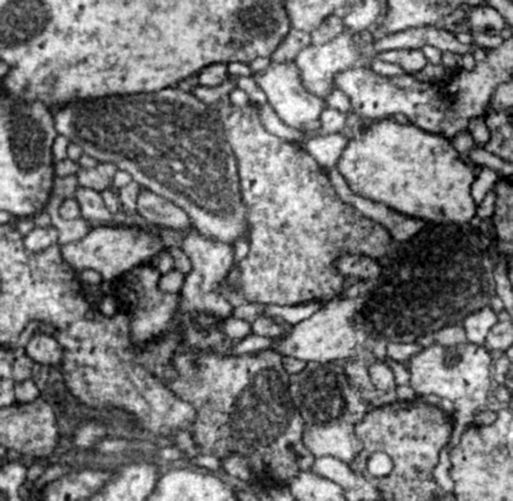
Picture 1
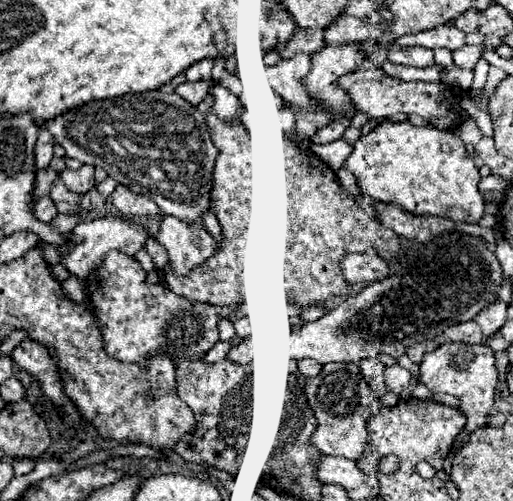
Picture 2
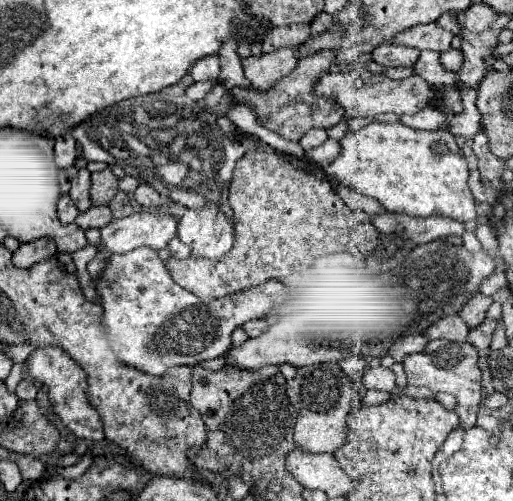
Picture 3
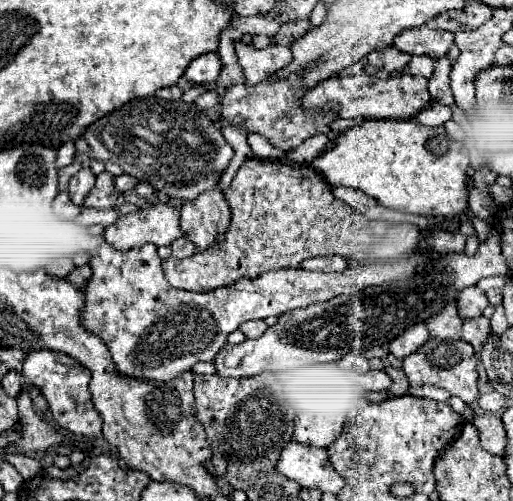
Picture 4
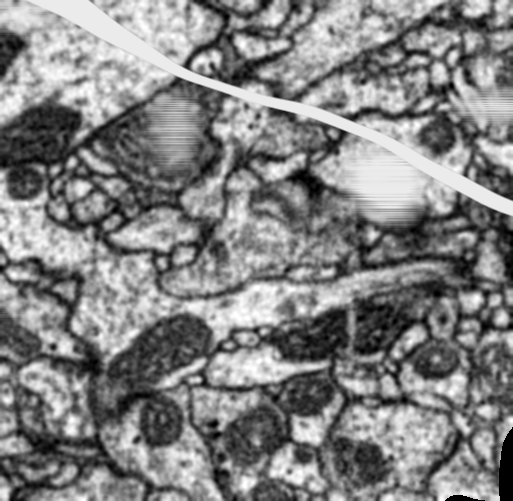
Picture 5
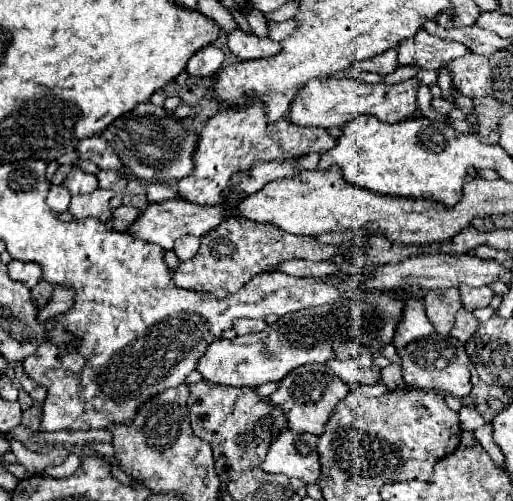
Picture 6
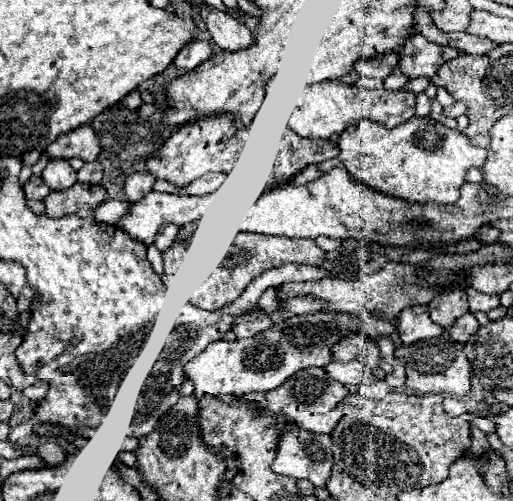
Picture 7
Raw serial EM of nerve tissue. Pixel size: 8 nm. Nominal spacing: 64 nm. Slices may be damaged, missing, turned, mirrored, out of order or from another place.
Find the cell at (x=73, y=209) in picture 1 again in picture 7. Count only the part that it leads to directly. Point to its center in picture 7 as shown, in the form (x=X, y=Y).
(x=36, y=189)

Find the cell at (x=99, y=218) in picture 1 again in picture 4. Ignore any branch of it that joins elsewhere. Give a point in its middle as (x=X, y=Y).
(x=82, y=185)

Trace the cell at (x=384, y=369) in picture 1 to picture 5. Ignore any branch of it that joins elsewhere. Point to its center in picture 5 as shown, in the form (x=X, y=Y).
(x=360, y=388)

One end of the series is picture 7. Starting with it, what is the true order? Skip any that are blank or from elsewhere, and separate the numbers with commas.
7, 6, 5, 4, 3, 2, 1

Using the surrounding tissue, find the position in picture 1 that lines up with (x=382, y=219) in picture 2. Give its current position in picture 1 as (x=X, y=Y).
(x=372, y=218)

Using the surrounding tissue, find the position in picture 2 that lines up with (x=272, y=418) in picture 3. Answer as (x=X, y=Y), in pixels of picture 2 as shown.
(x=286, y=419)

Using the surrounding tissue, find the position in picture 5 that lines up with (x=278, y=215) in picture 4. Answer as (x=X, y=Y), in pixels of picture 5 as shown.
(x=277, y=218)

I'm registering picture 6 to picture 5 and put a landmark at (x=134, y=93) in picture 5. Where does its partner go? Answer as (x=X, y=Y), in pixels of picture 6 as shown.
(x=137, y=87)

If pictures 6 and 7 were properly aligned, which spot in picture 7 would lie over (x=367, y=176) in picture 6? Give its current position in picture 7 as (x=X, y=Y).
(x=369, y=179)

